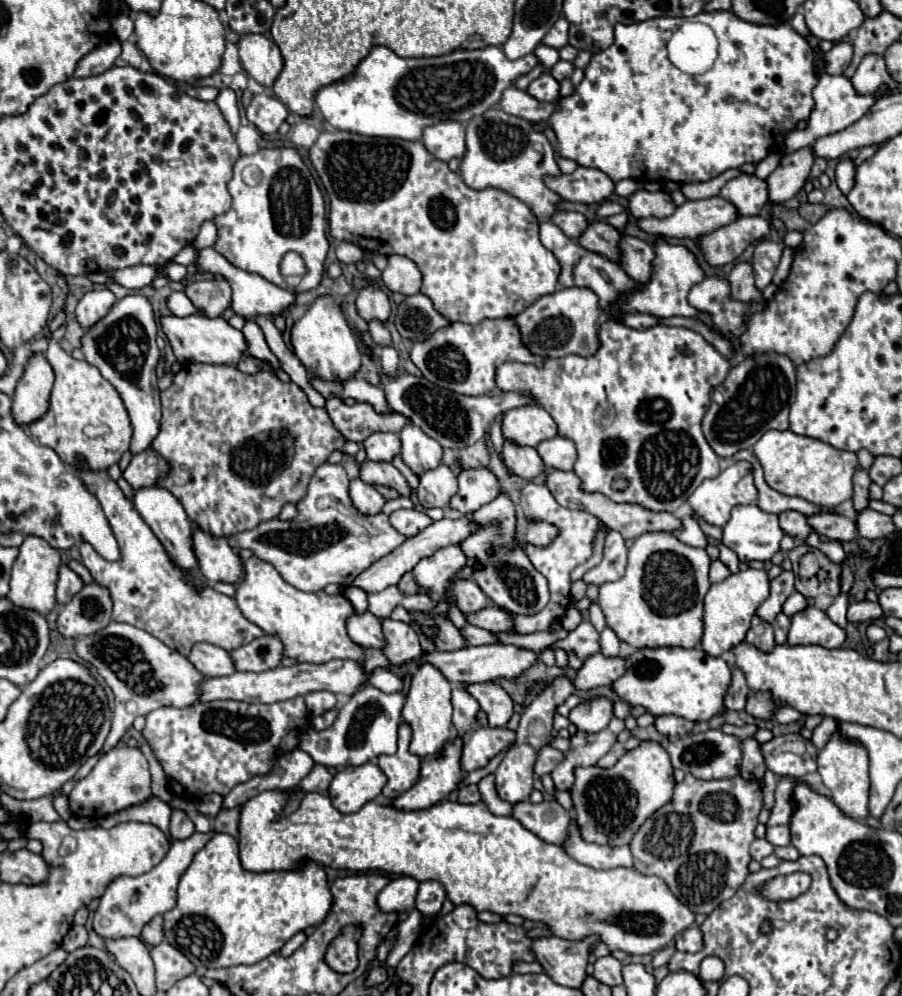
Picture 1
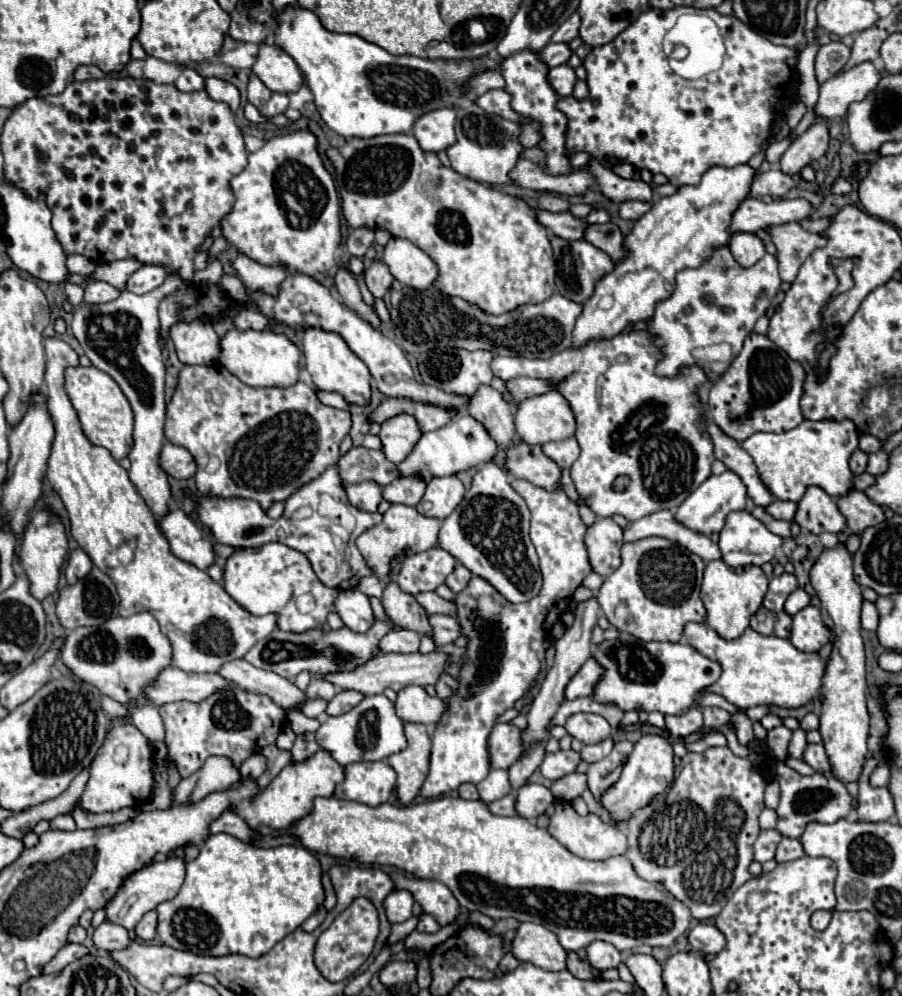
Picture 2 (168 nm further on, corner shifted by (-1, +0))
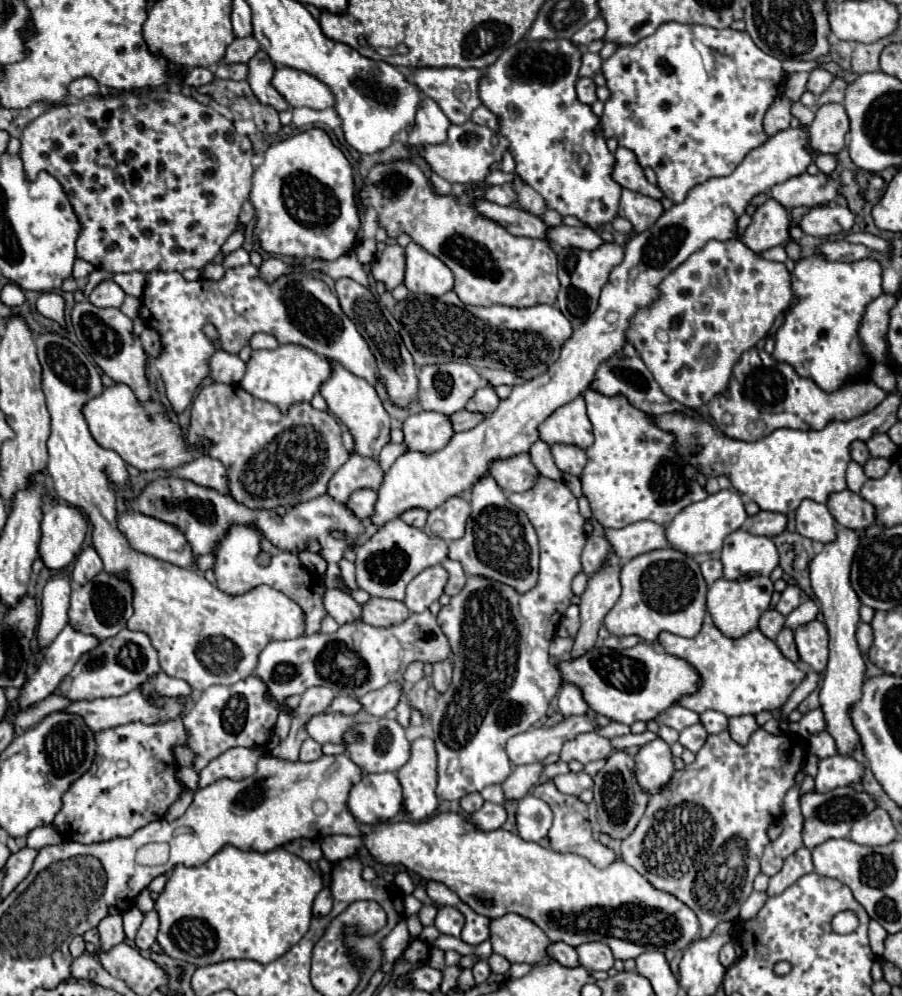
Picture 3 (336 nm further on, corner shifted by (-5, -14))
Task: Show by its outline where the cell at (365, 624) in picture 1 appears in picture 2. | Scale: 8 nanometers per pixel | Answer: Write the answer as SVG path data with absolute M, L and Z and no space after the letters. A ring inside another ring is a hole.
M343 590L335 600L335 612L341 616L343 624L355 632L367 632L375 620L369 598L357 590Z

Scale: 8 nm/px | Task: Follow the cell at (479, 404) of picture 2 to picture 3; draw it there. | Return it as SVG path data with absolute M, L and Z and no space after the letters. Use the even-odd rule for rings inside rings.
M481 388L481 390L467 402L467 410L469 410L469 412L479 412L479 414L483 414L483 416L491 416L497 406L499 406L499 398L497 398L497 394L495 394L493 388Z

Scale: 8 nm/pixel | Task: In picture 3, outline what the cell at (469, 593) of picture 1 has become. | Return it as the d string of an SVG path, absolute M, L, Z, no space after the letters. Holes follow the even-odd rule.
M447 558L447 560L443 562L443 566L445 566L445 568L447 568L447 572L449 572L449 582L447 582L445 594L455 596L455 594L459 594L459 592L463 590L465 582L467 582L467 576L465 576L465 572L463 572L461 564L459 564L459 562L455 562L455 560L449 560L449 558Z

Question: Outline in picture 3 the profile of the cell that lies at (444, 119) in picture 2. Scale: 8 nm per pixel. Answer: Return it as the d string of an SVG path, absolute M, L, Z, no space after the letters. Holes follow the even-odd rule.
M425 98L417 112L415 126L409 134L409 144L415 148L443 144L447 140L449 126L451 126L451 120L445 116L445 112L431 98Z

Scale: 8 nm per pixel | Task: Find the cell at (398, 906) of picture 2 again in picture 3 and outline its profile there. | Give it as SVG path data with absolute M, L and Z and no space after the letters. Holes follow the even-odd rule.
M401 918L397 926L389 932L389 936L381 942L385 950L385 960L397 960L403 950L409 946L409 930L407 930L407 918Z

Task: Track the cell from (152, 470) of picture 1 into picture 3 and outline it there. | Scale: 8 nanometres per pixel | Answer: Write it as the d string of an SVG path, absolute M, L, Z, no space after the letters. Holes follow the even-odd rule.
M205 454L187 462L187 464L183 464L183 466L179 466L177 476L185 478L185 480L191 480L199 486L213 488L213 490L222 494L228 491L227 472L225 472L223 464L219 464L217 460L211 460Z

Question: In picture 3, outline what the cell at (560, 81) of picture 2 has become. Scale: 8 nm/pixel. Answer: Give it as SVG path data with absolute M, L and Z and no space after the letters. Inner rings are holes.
M579 78L577 84L575 84L575 90L577 90L577 96L583 104L593 104L597 100L595 84L593 84L591 78Z

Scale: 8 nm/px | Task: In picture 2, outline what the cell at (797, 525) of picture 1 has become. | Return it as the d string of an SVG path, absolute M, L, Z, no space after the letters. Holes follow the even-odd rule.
M773 500L771 506L765 508L767 514L771 514L773 518L779 518L779 520L793 520L795 510L797 510L795 502L781 502L781 500Z

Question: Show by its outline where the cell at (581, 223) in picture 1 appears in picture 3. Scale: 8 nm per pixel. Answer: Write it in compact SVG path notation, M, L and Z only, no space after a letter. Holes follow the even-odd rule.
M515 180L513 182L515 184L515 190L517 190L517 196L519 196L519 204L527 210L527 212L531 212L531 214L535 214L535 216L541 216L541 214L545 214L547 212L547 202L543 200L543 196L539 196L539 192L535 192L531 186L527 186L523 180Z

